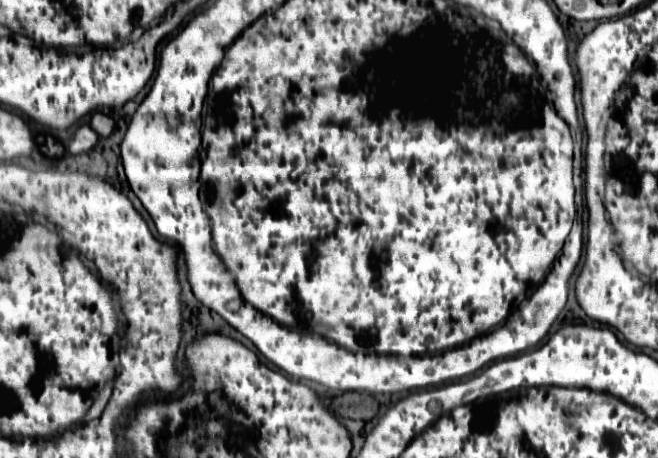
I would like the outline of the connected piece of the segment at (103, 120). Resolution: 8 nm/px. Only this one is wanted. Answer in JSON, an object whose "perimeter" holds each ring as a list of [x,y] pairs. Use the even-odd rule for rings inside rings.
{"perimeter":[[[96,112],[96,114],[92,116],[90,126],[92,126],[92,128],[94,128],[102,138],[108,138],[108,136],[112,134],[112,130],[114,130],[114,120],[112,120],[110,116],[106,116],[106,114]]]}

